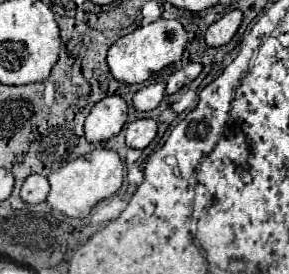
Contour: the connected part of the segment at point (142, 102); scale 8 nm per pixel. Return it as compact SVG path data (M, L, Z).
M151 83L133 95L133 107L137 111L151 111L161 103L163 95L165 95L165 83Z

